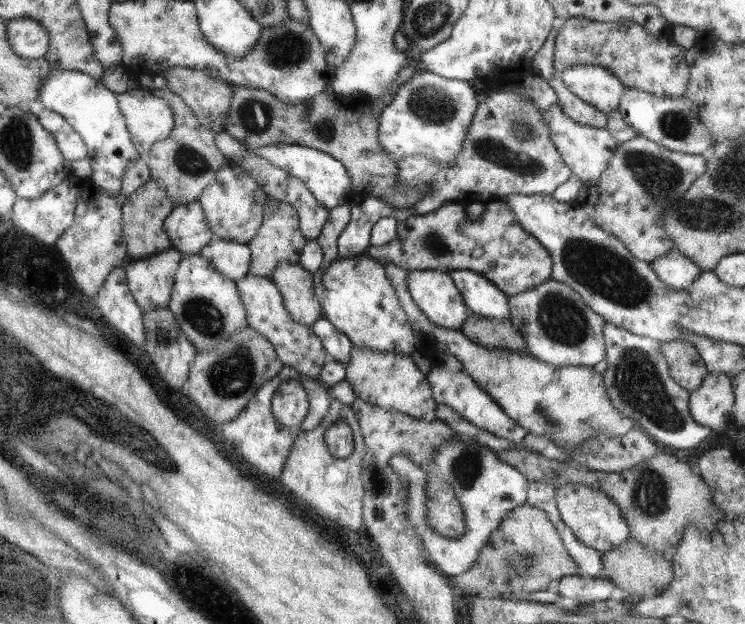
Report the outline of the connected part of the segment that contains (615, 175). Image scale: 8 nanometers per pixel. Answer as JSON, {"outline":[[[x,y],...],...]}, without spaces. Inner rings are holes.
{"outline":[[[637,135],[632,140],[623,142],[609,160],[608,169],[603,172],[599,181],[596,182],[600,202],[592,207],[594,212],[591,217],[594,224],[606,233],[616,237],[632,253],[632,256],[644,262],[651,263],[656,258],[676,250],[674,242],[670,240],[670,236],[664,230],[665,226],[661,221],[660,214],[656,215],[655,213],[658,213],[660,209],[663,212],[663,208],[671,206],[674,200],[682,199],[684,193],[694,185],[694,182],[704,175],[707,163],[708,161],[702,155],[674,152],[648,140],[644,136]]]}

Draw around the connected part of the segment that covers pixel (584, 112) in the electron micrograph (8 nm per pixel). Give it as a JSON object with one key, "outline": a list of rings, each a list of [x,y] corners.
{"outline":[[[560,76],[550,77],[547,83],[556,93],[564,114],[568,115],[574,122],[592,128],[605,128],[607,126],[607,115],[572,94]]]}

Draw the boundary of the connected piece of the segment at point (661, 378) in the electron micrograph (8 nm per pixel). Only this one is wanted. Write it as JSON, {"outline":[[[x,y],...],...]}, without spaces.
{"outline":[[[607,323],[603,330],[605,338],[606,370],[602,374],[604,390],[612,406],[626,418],[632,419],[637,427],[648,433],[658,442],[672,446],[676,450],[690,450],[698,446],[702,440],[712,434],[709,428],[700,426],[689,411],[689,391],[684,390],[670,374],[670,367],[665,354],[662,352],[663,343],[652,340],[650,337],[632,334],[619,326]]]}

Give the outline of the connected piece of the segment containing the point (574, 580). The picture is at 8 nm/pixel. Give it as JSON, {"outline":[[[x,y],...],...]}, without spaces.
{"outline":[[[580,574],[566,575],[559,580],[558,594],[572,598],[580,605],[589,603],[602,605],[604,601],[611,598],[610,594],[614,589],[614,583],[604,576],[594,578],[584,577]]]}

